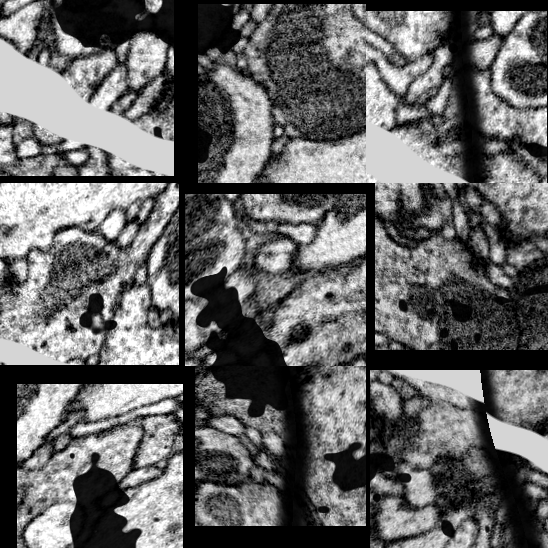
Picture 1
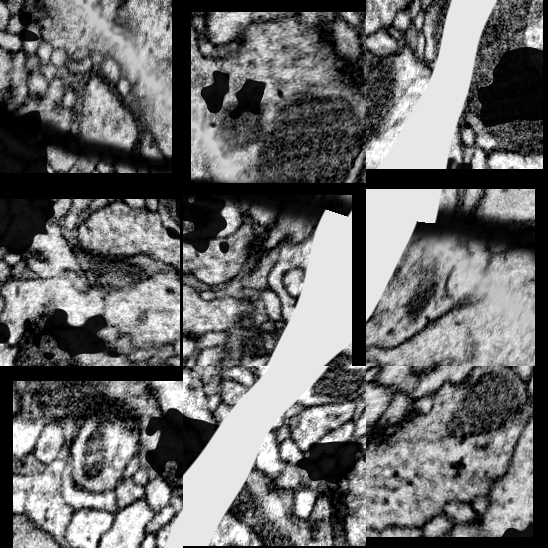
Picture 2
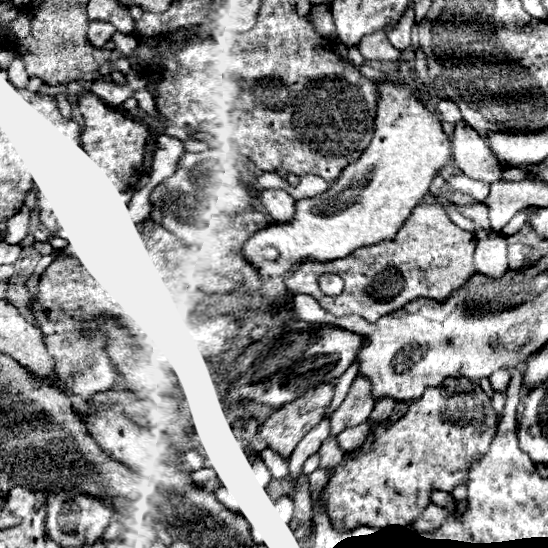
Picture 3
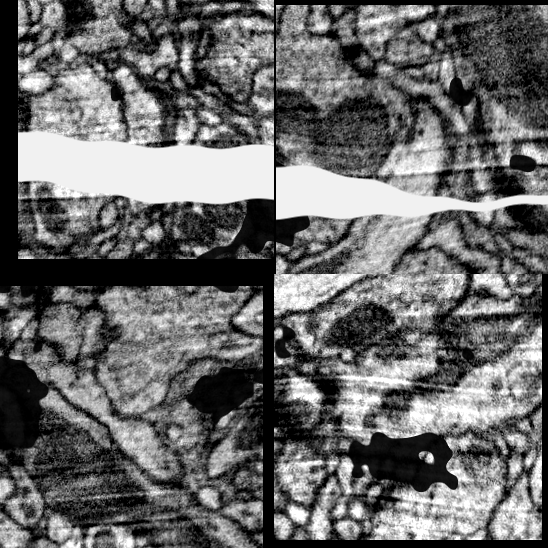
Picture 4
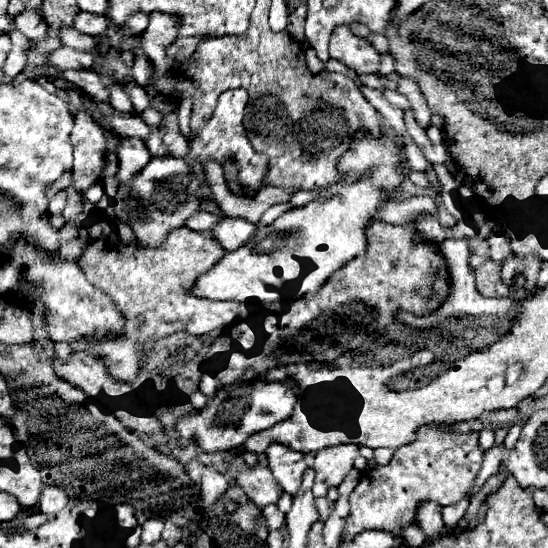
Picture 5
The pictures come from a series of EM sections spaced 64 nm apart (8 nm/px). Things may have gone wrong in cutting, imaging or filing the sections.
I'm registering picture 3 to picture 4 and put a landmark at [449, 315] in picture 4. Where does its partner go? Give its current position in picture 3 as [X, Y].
[457, 282]

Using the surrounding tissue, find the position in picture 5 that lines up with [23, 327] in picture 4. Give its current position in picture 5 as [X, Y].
[2, 293]

